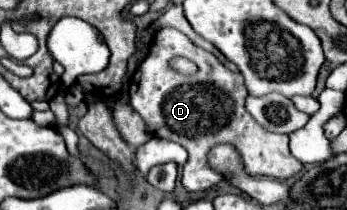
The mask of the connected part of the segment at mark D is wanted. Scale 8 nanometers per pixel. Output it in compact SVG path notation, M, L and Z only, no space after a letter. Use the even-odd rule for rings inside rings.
M160 29L152 43L150 53L138 65L132 75L130 103L142 115L148 125L148 133L160 139L176 141L188 151L188 161L182 171L182 185L186 191L206 191L220 183L224 177L208 167L206 155L218 143L232 143L242 155L244 167L254 177L276 177L288 179L302 169L302 163L290 153L288 135L266 131L254 121L246 111L244 101L248 91L244 87L242 75L226 69L212 53L196 47L178 29ZM182 55L198 65L198 73L182 75L170 69L170 59Z

